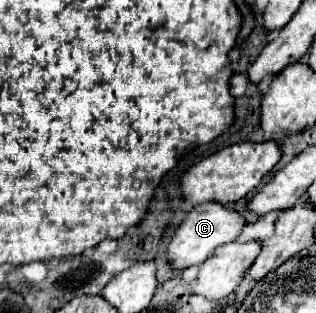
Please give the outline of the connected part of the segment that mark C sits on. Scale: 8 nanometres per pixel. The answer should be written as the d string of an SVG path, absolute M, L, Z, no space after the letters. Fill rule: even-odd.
M204 203L194 207L184 221L180 223L180 227L174 231L166 257L168 257L168 265L176 271L182 271L190 265L198 265L202 263L202 259L206 259L208 255L212 255L212 251L224 243L230 243L236 239L236 235L242 231L244 227L244 219L242 215L238 215L236 211L232 211L230 207L222 207L220 203Z

